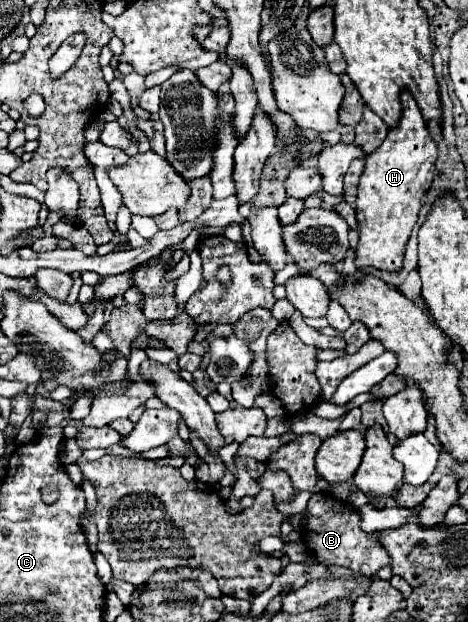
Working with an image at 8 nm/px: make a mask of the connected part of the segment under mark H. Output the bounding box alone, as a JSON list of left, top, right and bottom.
[355,91,437,271]

